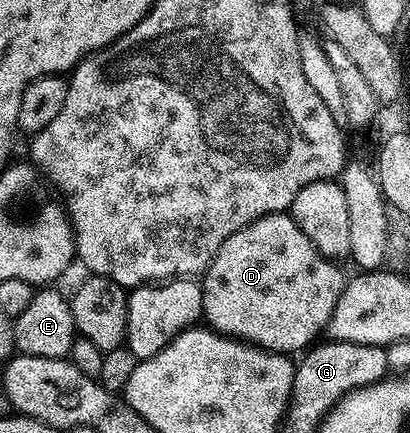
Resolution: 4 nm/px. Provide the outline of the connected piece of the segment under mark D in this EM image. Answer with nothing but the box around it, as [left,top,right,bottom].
[201,213,347,356]

